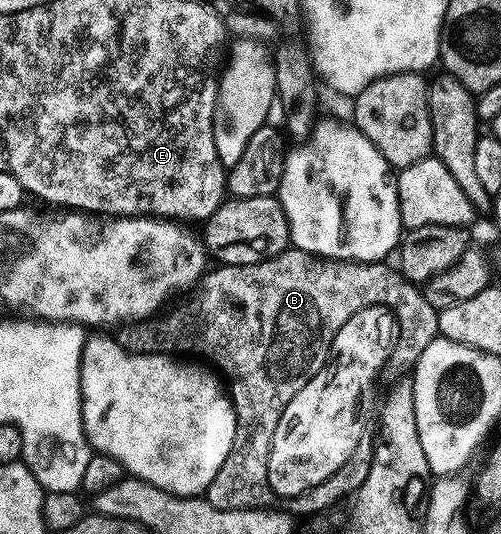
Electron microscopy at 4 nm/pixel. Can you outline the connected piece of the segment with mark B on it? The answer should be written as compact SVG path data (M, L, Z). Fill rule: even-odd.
M287 249L283 253L279 253L273 259L264 259L263 261L259 261L255 265L245 265L244 267L227 267L224 265L214 266L214 271L209 271L200 276L199 282L192 288L191 293L193 295L186 294L184 298L185 300L182 303L177 303L174 305L170 311L162 310L160 313L162 315L157 315L154 319L145 319L149 317L137 317L132 321L125 321L120 324L116 328L115 338L117 340L117 344L121 346L125 351L130 351L133 355L155 355L158 353L185 353L181 351L194 351L197 355L206 355L207 358L210 359L208 362L210 364L218 363L219 366L222 367L223 370L226 371L227 374L230 375L229 383L227 379L227 391L231 396L233 401L233 412L235 413L235 417L237 418L237 432L235 433L235 437L233 438L233 444L231 445L231 449L227 453L227 461L223 461L223 465L219 469L219 473L215 473L215 477L211 481L211 485L209 486L209 490L207 492L207 498L211 505L215 505L215 509L219 509L220 511L252 511L254 509L269 509L274 506L273 502L278 502L279 497L274 491L271 489L271 485L269 484L269 454L271 453L271 445L273 444L273 438L275 437L275 429L279 425L279 417L283 417L283 409L287 406L287 404L291 401L291 397L295 397L295 393L299 393L299 389L303 389L303 385L307 385L307 381L311 381L311 377L315 375L315 373L319 373L319 369L323 369L323 365L329 360L329 350L331 349L331 345L335 341L335 333L339 333L339 329L343 329L343 321L347 321L347 317L355 317L355 313L359 313L359 309L363 309L364 307L370 307L371 305L379 305L380 307L390 308L394 315L397 316L397 325L398 328L402 332L405 331L409 334L409 355L410 360L417 360L419 356L423 353L423 349L427 349L427 345L431 345L431 341L433 339L438 338L439 332L437 330L437 313L438 308L432 307L427 301L427 297L425 296L424 290L418 284L409 282L408 279L405 278L404 275L401 274L400 270L395 270L388 268L387 265L383 261L378 261L376 263L356 263L354 259L325 259L322 255L312 255L311 253L307 253L306 251L299 251L296 249Z

